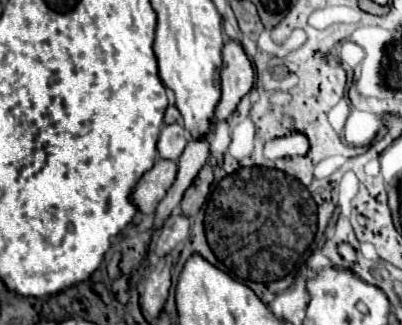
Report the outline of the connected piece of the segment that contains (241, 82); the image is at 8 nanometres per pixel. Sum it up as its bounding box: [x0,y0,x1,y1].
[214,42,254,124]

